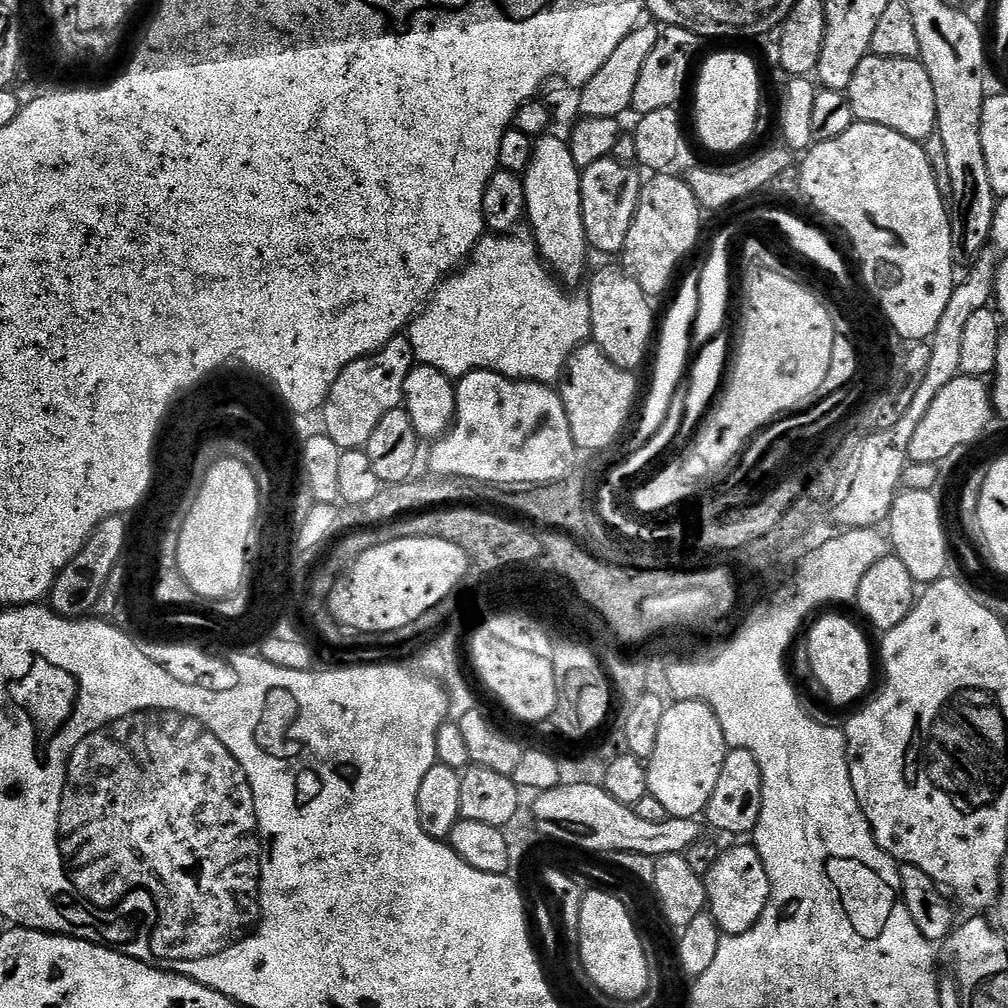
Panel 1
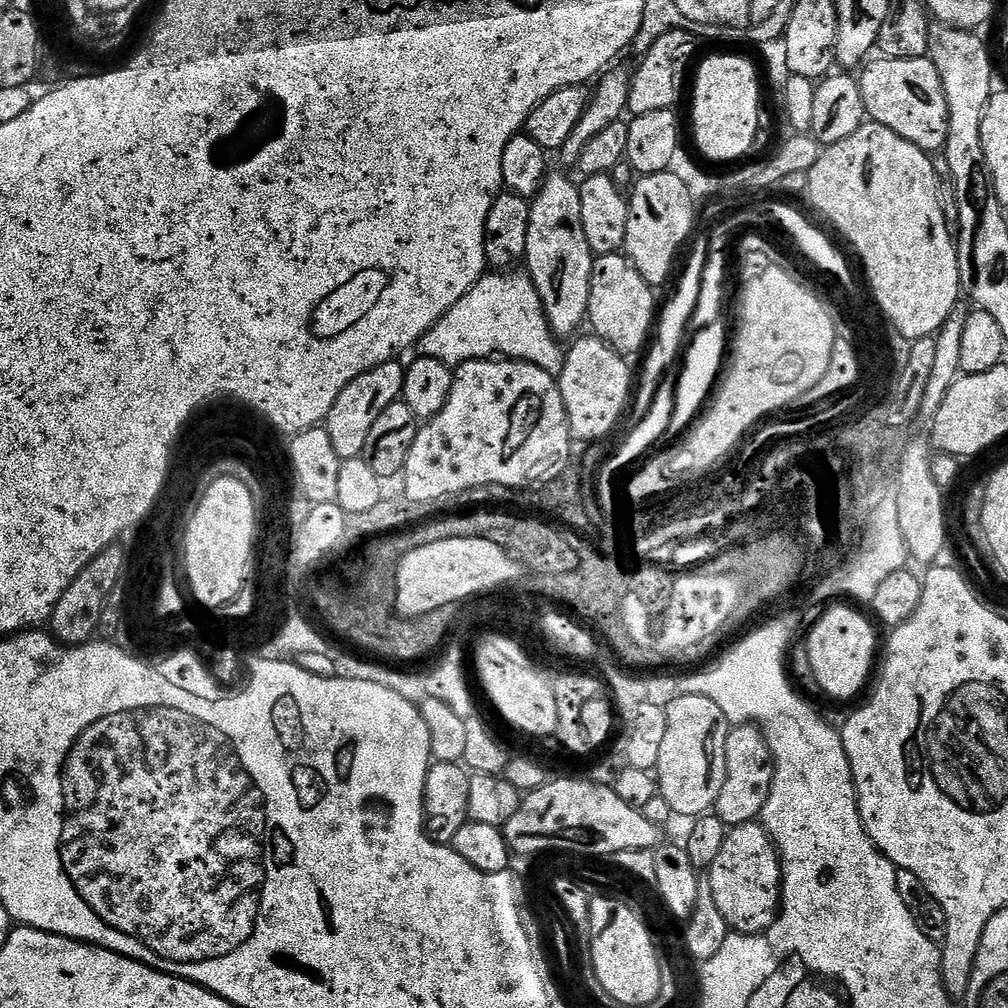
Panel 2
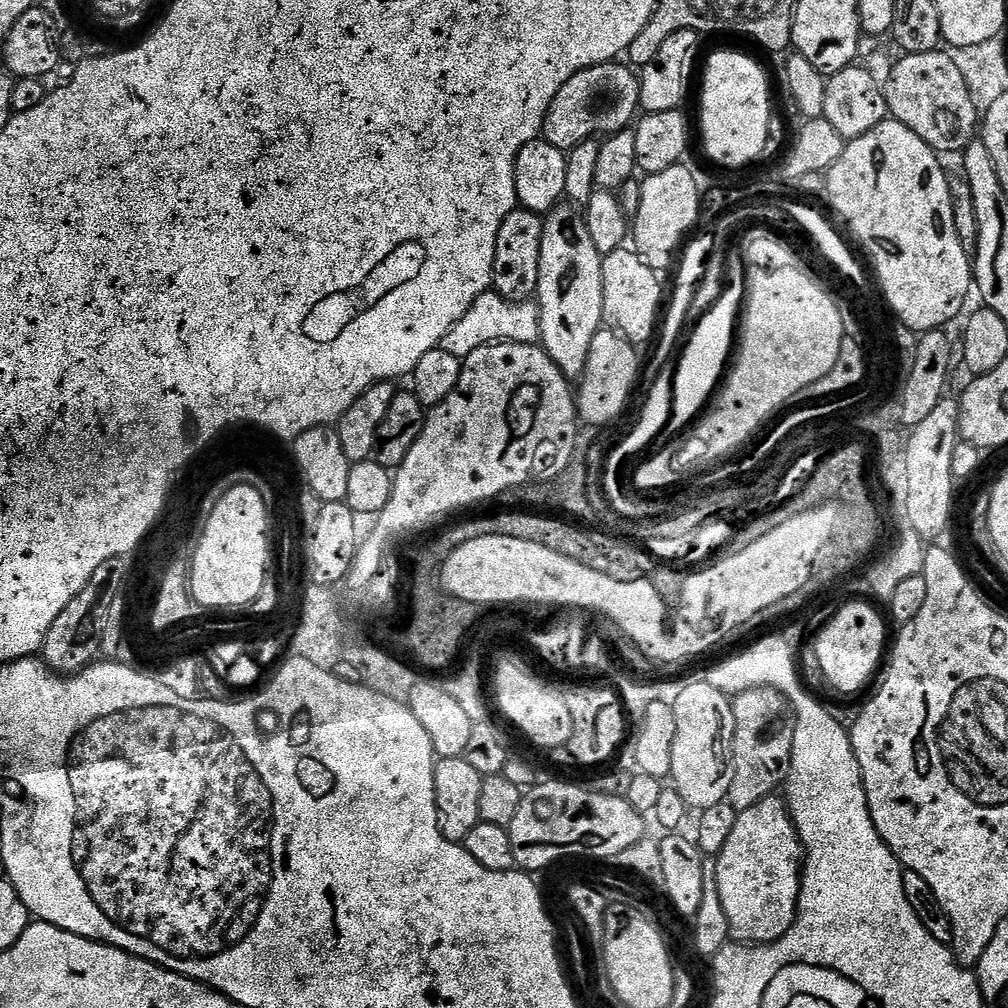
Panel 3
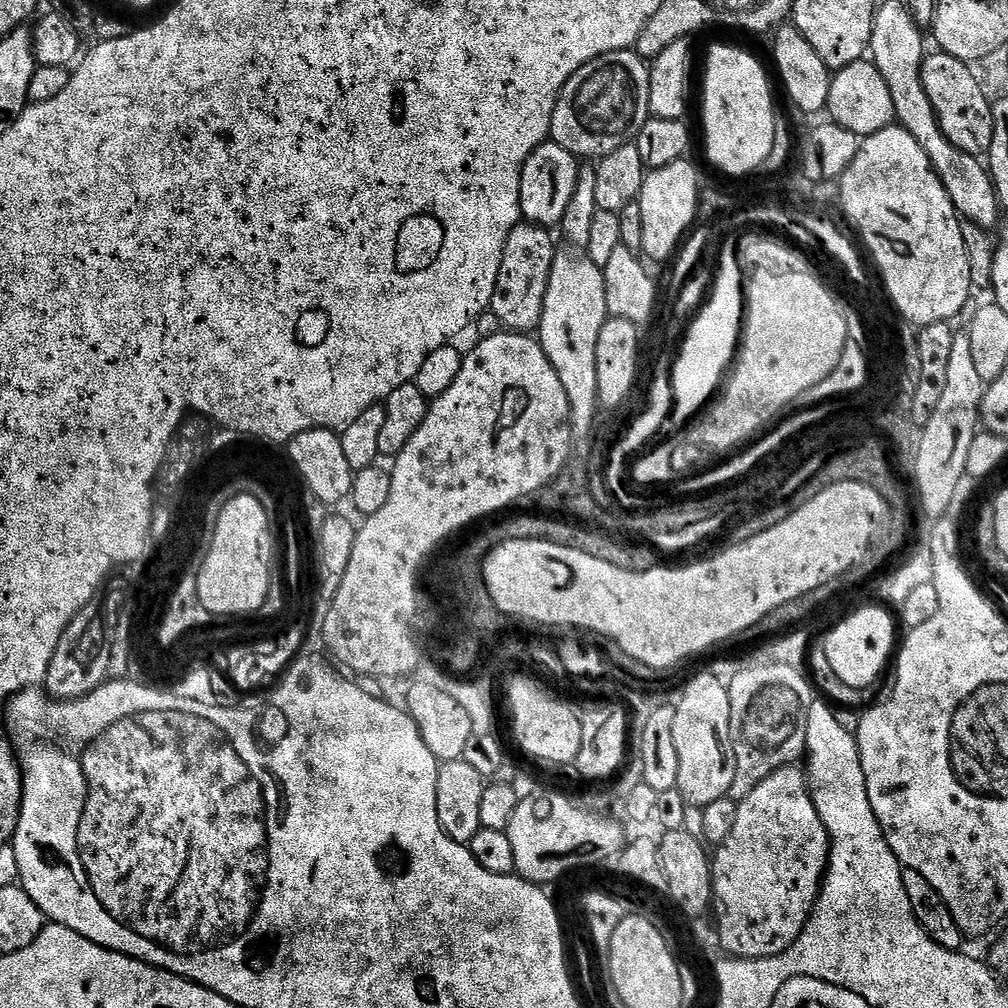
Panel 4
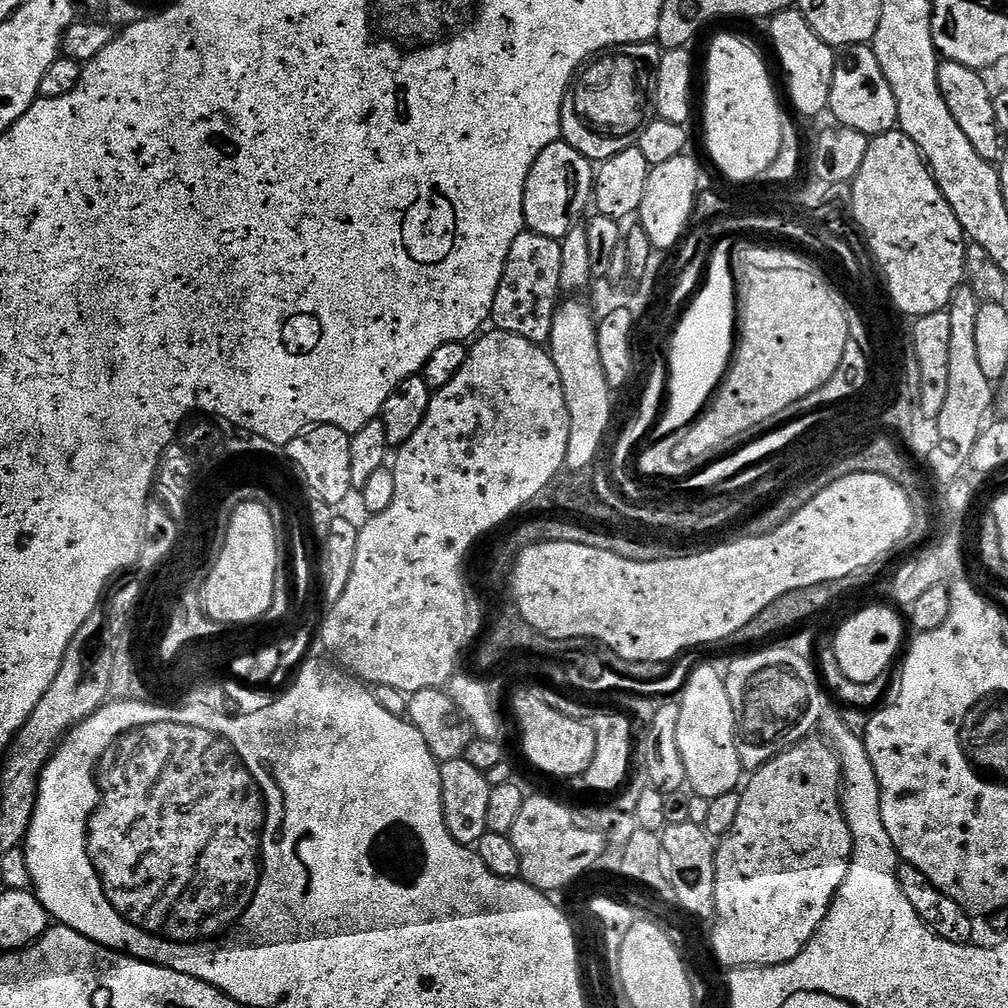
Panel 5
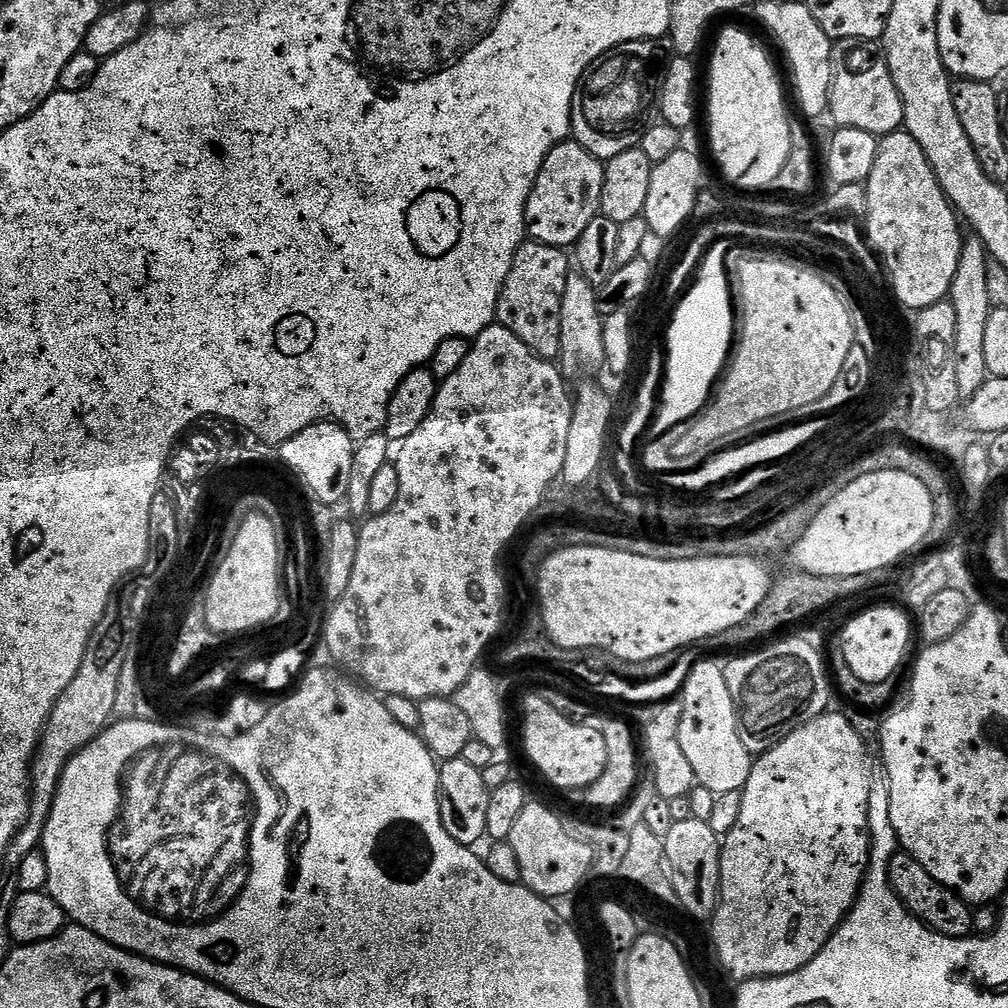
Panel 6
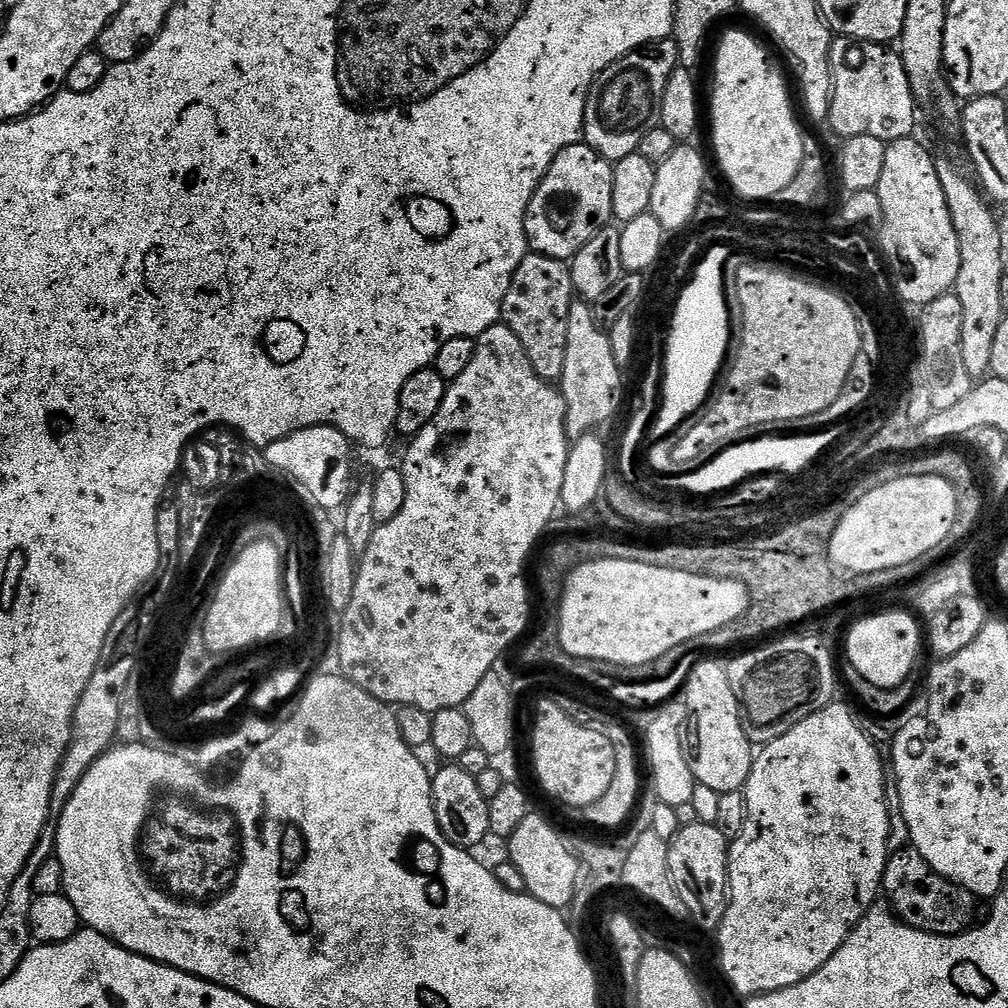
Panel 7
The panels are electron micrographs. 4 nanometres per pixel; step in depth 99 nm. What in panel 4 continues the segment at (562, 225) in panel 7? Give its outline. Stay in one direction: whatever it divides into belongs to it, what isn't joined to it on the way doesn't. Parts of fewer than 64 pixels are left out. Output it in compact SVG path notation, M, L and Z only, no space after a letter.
M541 142L532 149L530 158L526 158L522 166L522 178L518 181L519 215L527 223L555 229L566 214L566 206L570 206L570 198L574 198L580 169L577 157L572 156L570 150L562 150L562 146L551 142Z

